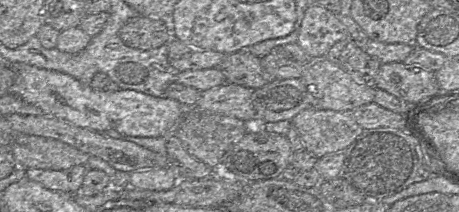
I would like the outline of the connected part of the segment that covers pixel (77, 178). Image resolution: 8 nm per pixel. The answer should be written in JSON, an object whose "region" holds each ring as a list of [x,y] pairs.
{"region":[[[76,165],[66,170],[26,169],[27,178],[38,182],[52,191],[75,194],[81,191],[86,165]]]}

